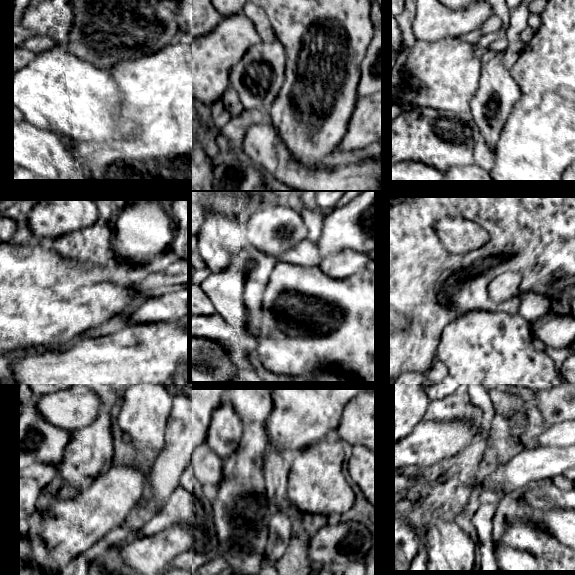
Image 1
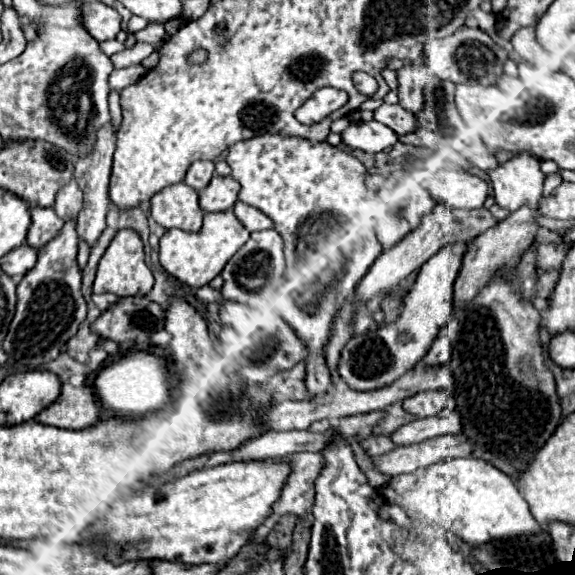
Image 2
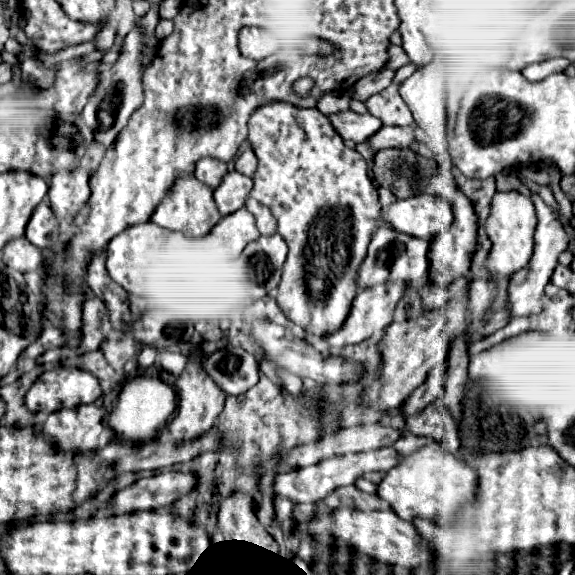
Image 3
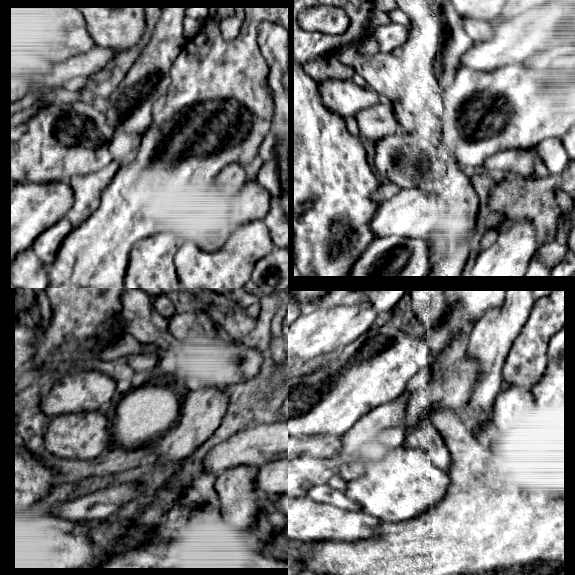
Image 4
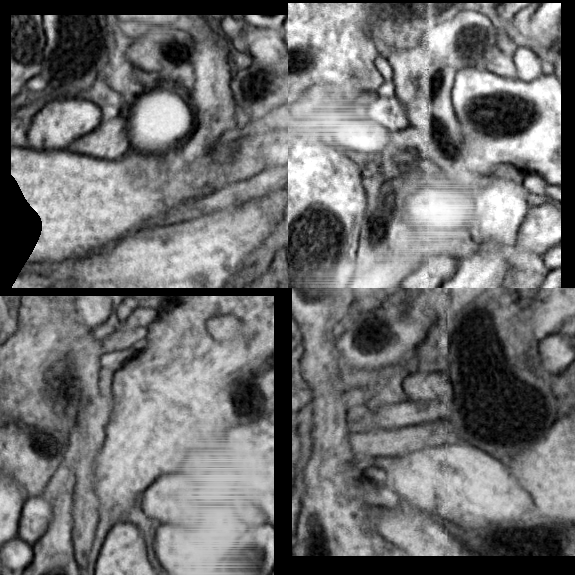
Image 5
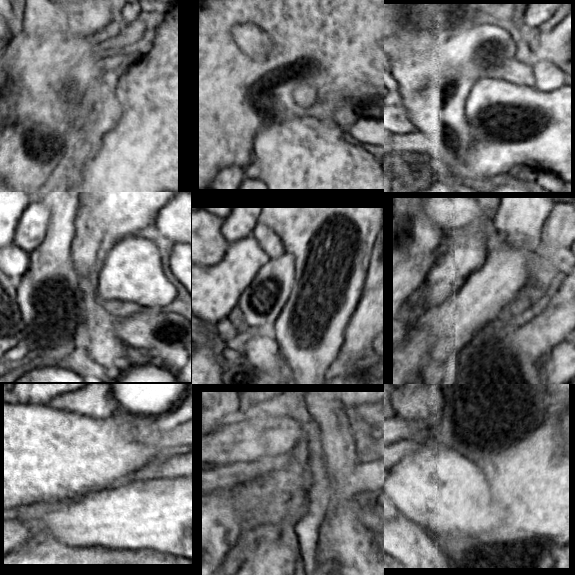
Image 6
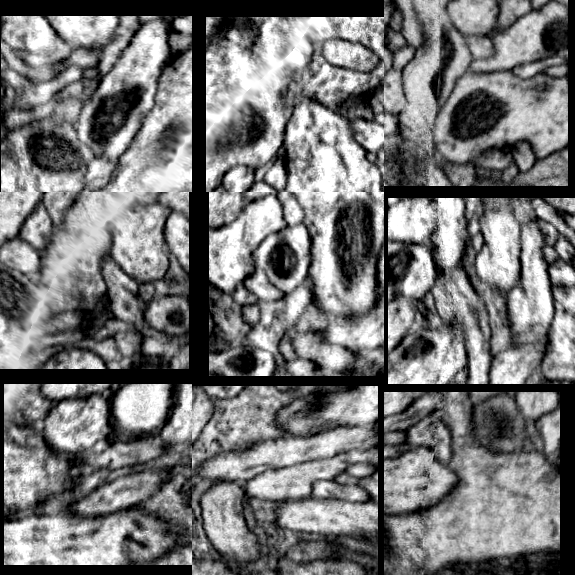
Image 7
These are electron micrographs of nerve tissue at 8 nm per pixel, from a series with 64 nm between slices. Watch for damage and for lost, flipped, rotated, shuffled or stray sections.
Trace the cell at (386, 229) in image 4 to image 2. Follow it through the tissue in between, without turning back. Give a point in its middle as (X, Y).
(461, 189)

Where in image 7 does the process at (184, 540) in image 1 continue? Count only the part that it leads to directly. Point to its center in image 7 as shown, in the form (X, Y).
(510, 372)

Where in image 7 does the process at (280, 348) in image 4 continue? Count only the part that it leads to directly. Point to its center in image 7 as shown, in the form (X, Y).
(305, 369)

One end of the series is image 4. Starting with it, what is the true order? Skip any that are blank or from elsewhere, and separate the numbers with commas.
4, 7, 3, 1, 6, 5, 2

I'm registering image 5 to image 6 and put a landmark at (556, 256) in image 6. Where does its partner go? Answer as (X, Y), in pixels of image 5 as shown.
(529, 267)

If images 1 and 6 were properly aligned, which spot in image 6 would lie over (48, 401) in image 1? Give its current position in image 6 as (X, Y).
(421, 204)

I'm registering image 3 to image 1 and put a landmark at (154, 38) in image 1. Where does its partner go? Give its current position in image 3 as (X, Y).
(525, 440)

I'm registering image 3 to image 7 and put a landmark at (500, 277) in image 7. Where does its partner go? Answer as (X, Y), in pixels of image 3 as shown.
(502, 280)

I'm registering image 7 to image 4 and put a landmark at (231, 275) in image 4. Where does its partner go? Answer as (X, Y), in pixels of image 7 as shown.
(238, 254)

